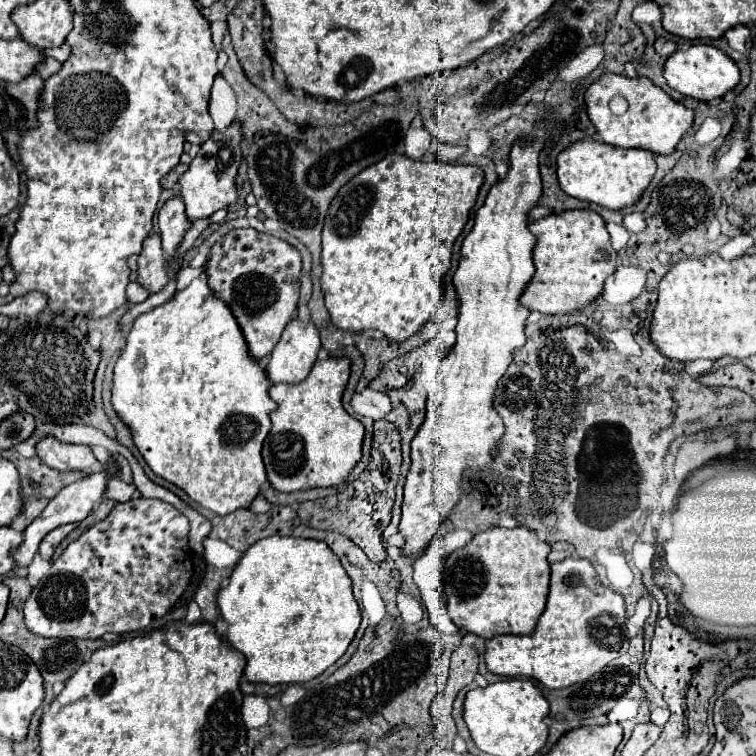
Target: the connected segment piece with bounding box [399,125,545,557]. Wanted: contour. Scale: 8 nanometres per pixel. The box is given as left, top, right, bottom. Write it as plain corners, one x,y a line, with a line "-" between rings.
539,125
535,131
535,141
527,143
515,143
511,149
511,169
505,179
501,179
497,185
491,187
485,205
477,209
475,215
475,227
465,237
461,247
461,259
459,267
453,275
453,285
459,297
459,315
457,315
457,341
449,355
445,357
445,363
441,365
441,391
433,391
429,395
429,407
425,411
425,421
419,427
415,439
411,441
411,469
405,481
405,495
403,495
403,507
401,507
401,521
399,521
399,533
403,535
405,543
401,547
403,555
411,557
423,551
431,539
435,537
439,525
449,517
451,509
457,505
463,489
461,479
465,469
483,469
491,467
493,463
493,451
497,451
497,445
505,433
503,419
493,407
493,395
497,389
497,381
507,371
513,349
525,345
525,321
529,317
529,309
525,309
517,299
521,297
525,285
535,273
533,267
533,247
535,237
527,229
527,211
537,205
537,199
541,197
541,177
539,177
539,153
543,149
543,135
545,127

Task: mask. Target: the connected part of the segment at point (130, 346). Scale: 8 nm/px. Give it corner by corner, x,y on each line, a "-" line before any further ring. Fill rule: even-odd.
199,275
197,279
193,279
193,283
187,289
177,291
169,303
163,303
161,307
155,307
153,311
139,315
139,319
133,323
133,327
127,335
125,349
115,363
111,405
113,405
115,413
121,417
121,421
131,429
131,437
133,437
135,447
139,449
139,453
143,455
143,459
147,461
147,465
151,467
151,471
155,475
159,475
165,481
183,489
201,507
205,507
217,515
229,515
237,509
249,507
251,501
257,497
261,483
267,481
263,459
261,459
261,445
263,445
263,441
271,429
269,413
275,409
273,401
269,399
269,387
271,387
271,383
265,377
265,369
255,359
251,359
247,345
245,345
245,339
241,335
241,329
239,329
235,317
231,315
229,307
225,303
221,303
221,299
213,297
213,293
207,287
207,277

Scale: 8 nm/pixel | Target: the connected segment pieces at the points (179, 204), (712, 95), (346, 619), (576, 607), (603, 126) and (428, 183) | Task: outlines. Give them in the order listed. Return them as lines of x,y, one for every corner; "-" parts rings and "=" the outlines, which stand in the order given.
171,197
159,211
159,233
163,239
163,251
169,259
173,259
177,245
181,243
185,231
191,227
181,197
=
697,43
687,49
677,49
673,55
669,55
663,65
663,77
667,79
667,85
679,91
681,95
709,103
721,99
727,91
731,91
739,83
739,69
733,63
733,59
727,57
717,47
=
265,537
253,543
233,567
227,587
217,593
217,607
227,621
225,639
233,649
245,655
245,677
251,683
307,683
333,665
355,637
361,611
351,591
351,579
339,557
325,541
301,537
=
567,557
551,565
551,583
547,595
547,607
539,617
539,623
531,635
495,635
485,641
485,663
487,669
501,677
527,677
537,679
549,689
563,689
573,685
577,679
587,681
607,663
617,659
629,649
625,633
625,603
623,597
605,587
595,573
589,559
=
601,75
585,91
585,105
591,123
601,139
615,147
639,147
657,155
671,155
679,139
693,125
693,111
671,99
647,77
=
399,153
387,155
345,183
333,197
323,227
321,289
333,325
353,333
377,329
389,341
405,341
417,333
443,299
441,279
451,267
453,243
469,219
481,185
481,167
415,161

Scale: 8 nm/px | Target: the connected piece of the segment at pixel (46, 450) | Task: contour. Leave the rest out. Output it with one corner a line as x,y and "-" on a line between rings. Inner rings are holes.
51,435
39,439
35,443
37,457
47,463
49,467
57,471
77,471
77,469
89,469
97,463
95,455
87,445
75,445
75,443
63,443

